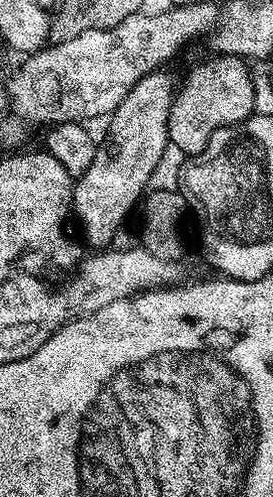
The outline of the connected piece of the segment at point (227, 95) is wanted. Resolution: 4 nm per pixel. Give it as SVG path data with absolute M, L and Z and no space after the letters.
M212 56L206 62L201 62L185 78L185 83L180 83L179 89L174 93L171 112L169 113L169 141L174 146L178 146L186 156L192 156L203 152L207 148L207 140L219 128L233 126L237 122L242 122L244 118L254 113L253 101L255 92L252 90L251 66L246 59L231 58L228 56Z

